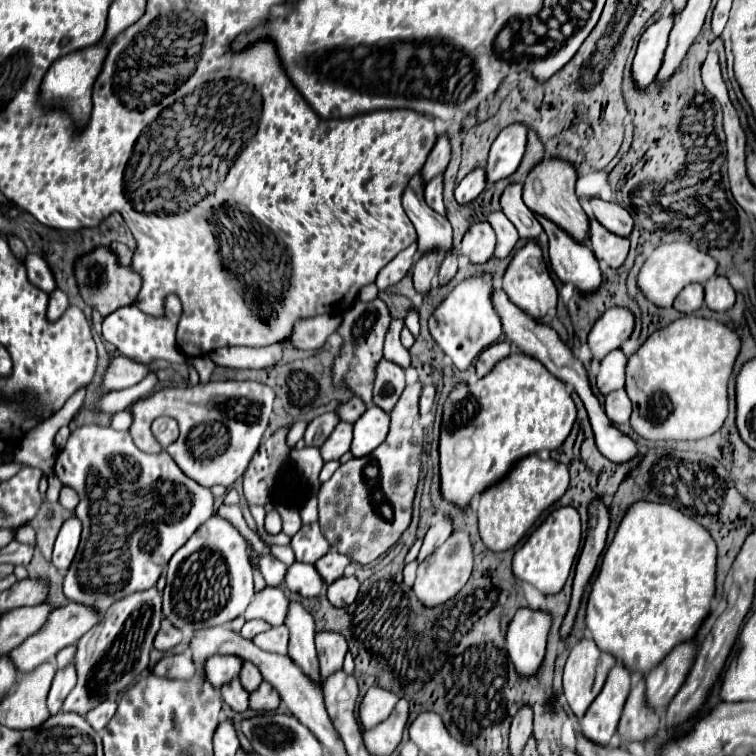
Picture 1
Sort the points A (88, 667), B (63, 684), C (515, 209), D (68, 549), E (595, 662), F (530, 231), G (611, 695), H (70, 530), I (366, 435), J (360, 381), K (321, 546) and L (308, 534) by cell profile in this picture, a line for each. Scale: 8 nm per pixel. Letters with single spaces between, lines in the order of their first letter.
A
B
C F
D H
E
G
I
J
K L

